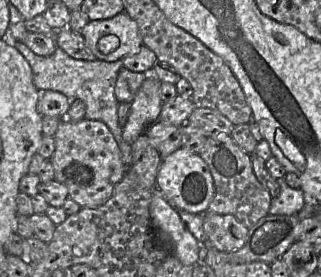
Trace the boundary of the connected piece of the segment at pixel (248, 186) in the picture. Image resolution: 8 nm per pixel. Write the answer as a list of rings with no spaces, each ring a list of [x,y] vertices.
[[[230,135],[210,136],[200,155],[209,167],[215,186],[208,213],[232,215],[248,228],[269,214],[272,197],[255,176],[251,155],[244,152]]]

